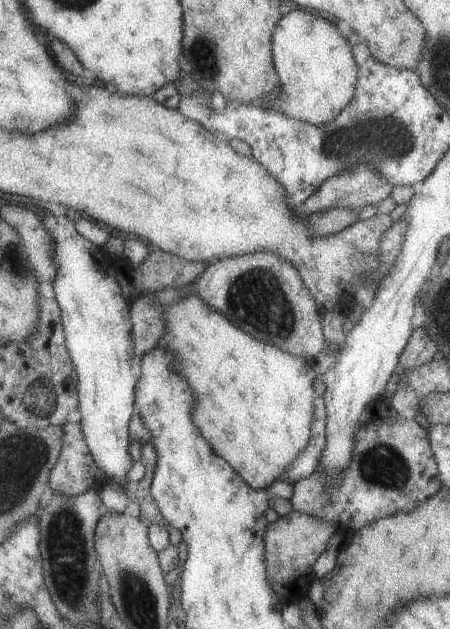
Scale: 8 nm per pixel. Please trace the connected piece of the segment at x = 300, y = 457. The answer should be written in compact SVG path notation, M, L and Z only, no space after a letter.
M322 396L313 399L313 418L309 434L309 442L305 448L293 458L293 462L285 468L282 479L294 484L298 479L309 476L315 469L319 468L321 452L325 448L325 405Z

